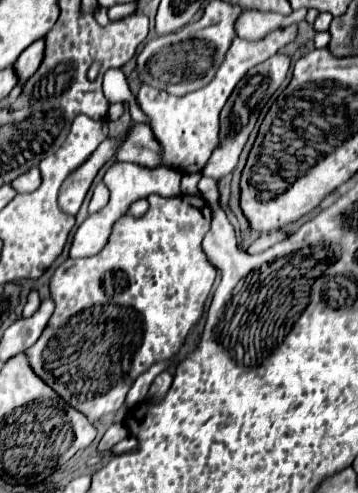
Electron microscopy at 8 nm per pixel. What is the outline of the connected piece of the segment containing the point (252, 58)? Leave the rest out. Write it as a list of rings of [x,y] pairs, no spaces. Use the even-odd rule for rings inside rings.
[[[297,25],[289,27],[279,27],[271,33],[267,33],[259,41],[247,41],[241,37],[235,37],[217,75],[213,81],[189,95],[175,97],[165,91],[159,91],[155,87],[143,85],[137,93],[137,103],[141,111],[149,117],[149,125],[153,129],[155,139],[163,147],[163,165],[169,165],[173,169],[179,169],[181,173],[201,173],[205,163],[209,161],[213,149],[217,147],[219,141],[219,113],[235,89],[235,85],[247,75],[247,71],[263,61],[267,61],[271,55],[279,53],[281,47],[291,43],[297,37]]]

